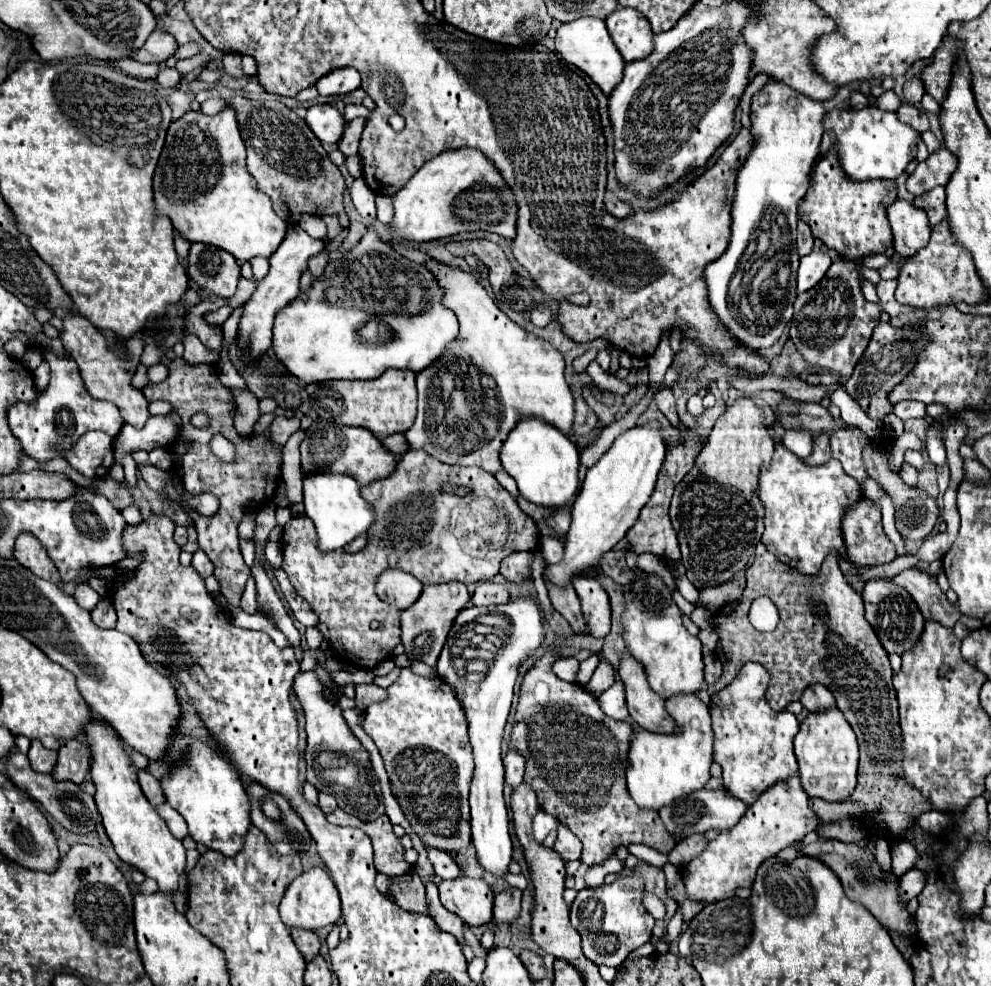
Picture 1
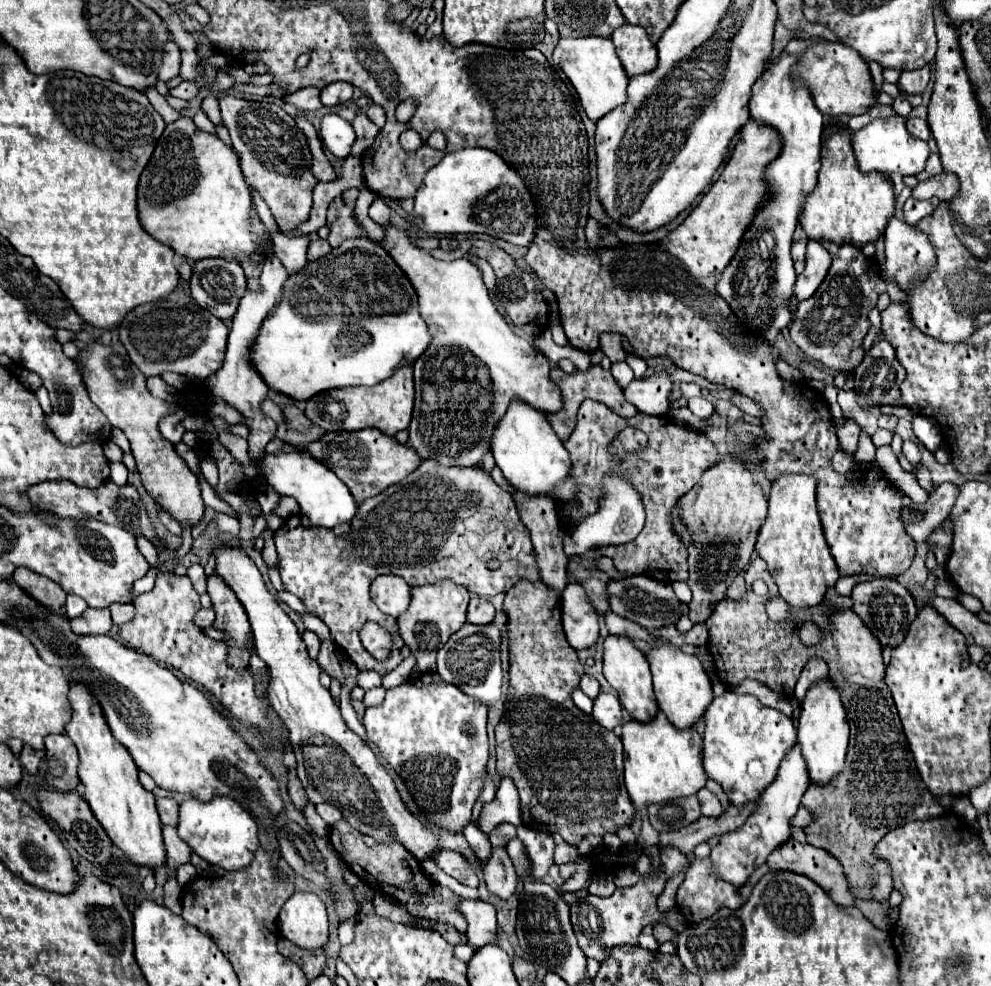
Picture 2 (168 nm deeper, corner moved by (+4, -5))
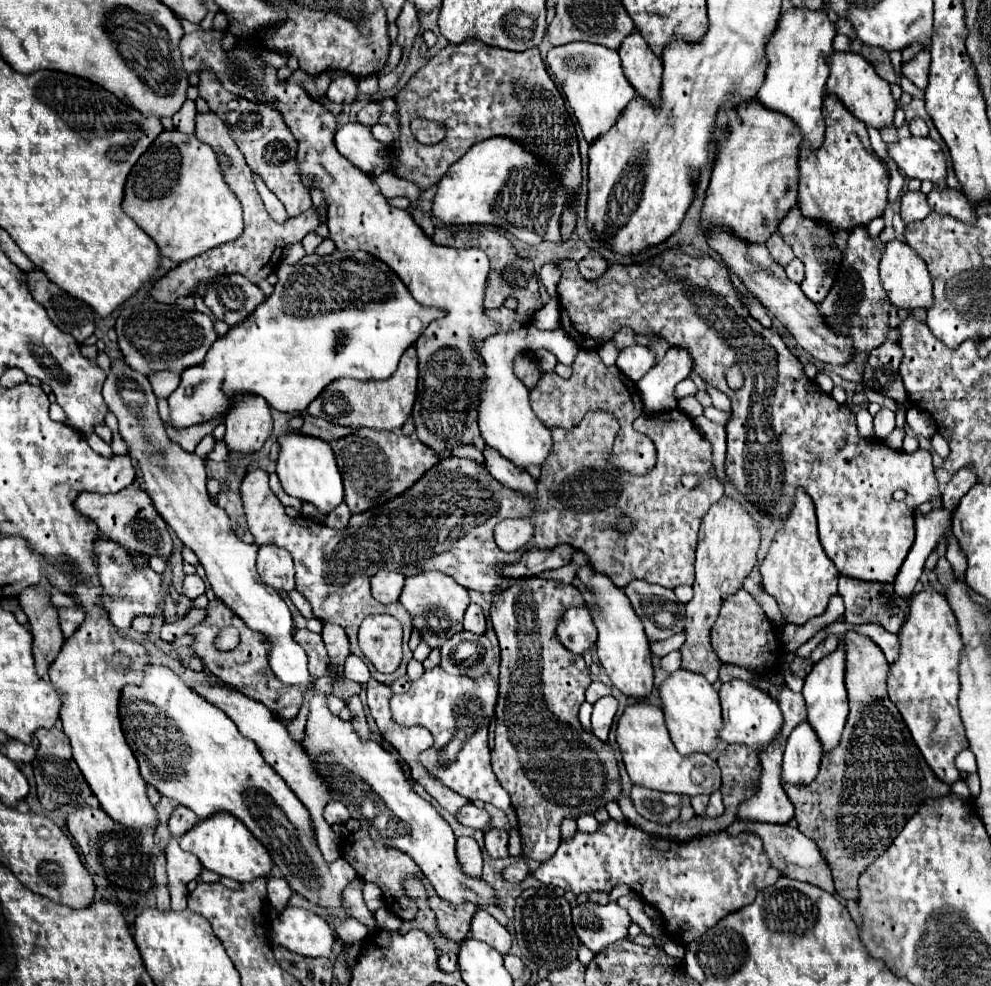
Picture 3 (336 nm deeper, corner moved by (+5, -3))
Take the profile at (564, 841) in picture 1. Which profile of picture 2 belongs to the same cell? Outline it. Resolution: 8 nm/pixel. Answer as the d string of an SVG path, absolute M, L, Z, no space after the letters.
M524 825L518 827L518 837L522 839L526 853L532 861L532 875L536 879L542 879L548 869L554 865L554 841L548 833L544 831L534 831Z

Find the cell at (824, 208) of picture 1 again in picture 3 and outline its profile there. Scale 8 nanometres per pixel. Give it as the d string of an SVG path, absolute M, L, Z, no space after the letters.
M825 95L825 139L815 153L801 153L799 159L799 207L803 215L827 223L833 229L855 229L883 215L887 205L889 173L869 143L869 133L862 121L857 121L837 97Z

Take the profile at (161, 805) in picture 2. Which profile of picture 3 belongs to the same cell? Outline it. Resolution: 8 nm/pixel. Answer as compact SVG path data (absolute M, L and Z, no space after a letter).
M177 807L169 819L169 829L175 837L181 837L185 833L185 829L191 829L199 819L195 817L195 813L187 807Z

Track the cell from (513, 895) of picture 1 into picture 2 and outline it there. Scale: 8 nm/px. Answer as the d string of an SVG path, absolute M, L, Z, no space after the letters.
M494 847L492 859L484 867L484 881L488 891L498 895L500 899L508 899L516 891L518 875L504 847Z

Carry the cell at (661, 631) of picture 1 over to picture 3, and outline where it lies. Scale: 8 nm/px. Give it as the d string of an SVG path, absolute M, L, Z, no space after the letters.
M685 669L671 673L669 679L665 679L665 683L661 685L661 701L667 729L681 755L687 757L691 753L711 753L717 749L719 729L723 729L721 705L717 691L711 683L707 683L705 677Z

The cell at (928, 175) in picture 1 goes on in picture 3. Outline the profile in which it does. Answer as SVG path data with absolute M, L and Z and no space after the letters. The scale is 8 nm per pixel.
M933 187L933 191L927 195L927 201L933 211L957 217L957 221L975 225L975 207L967 201L967 197L957 189L939 189Z

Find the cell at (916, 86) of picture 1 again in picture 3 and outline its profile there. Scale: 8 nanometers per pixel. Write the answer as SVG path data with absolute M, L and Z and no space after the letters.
M923 49L919 51L911 61L901 65L901 71L905 77L909 77L919 89L927 87L927 79L929 79L929 51Z

